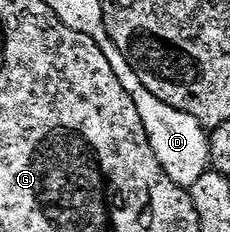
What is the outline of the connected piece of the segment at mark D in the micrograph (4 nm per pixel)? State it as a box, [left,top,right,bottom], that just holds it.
[125,79,211,187]

